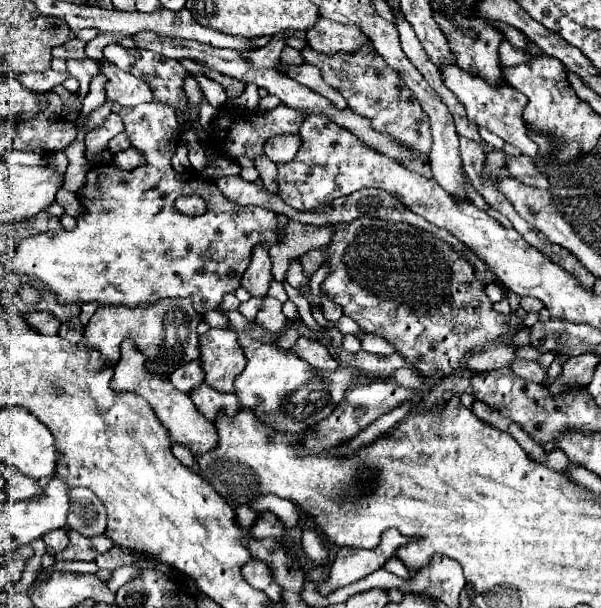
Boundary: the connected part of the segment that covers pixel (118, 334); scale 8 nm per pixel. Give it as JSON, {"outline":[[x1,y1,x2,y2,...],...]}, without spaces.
{"outline":[[163,298,149,306,139,308,99,308,89,324,85,326,83,344,95,352,99,352,105,360,103,366,115,366,119,362,119,350,125,340,133,340,135,348,145,354,147,370,169,378,175,368,199,358,197,344,197,324,201,316,195,312,193,304,187,298]]}

